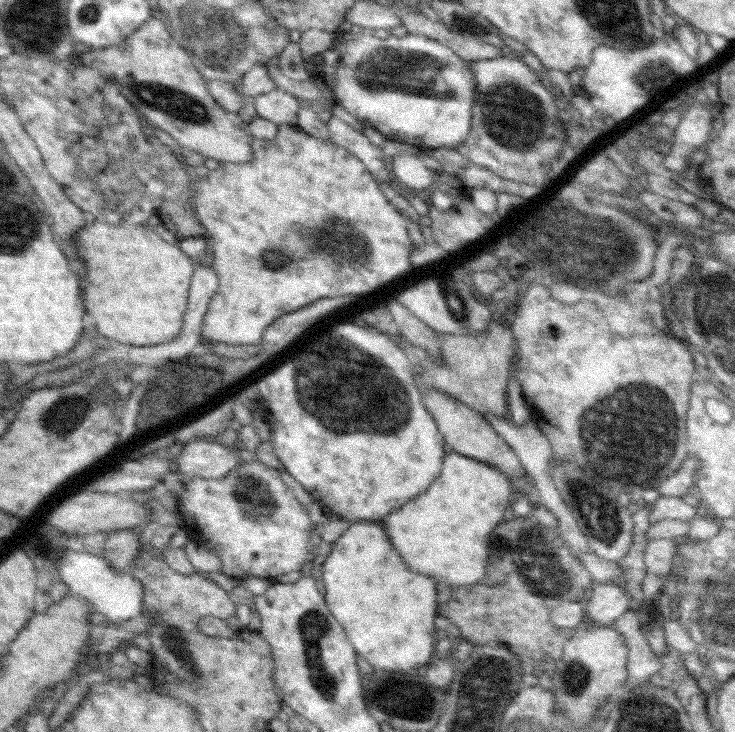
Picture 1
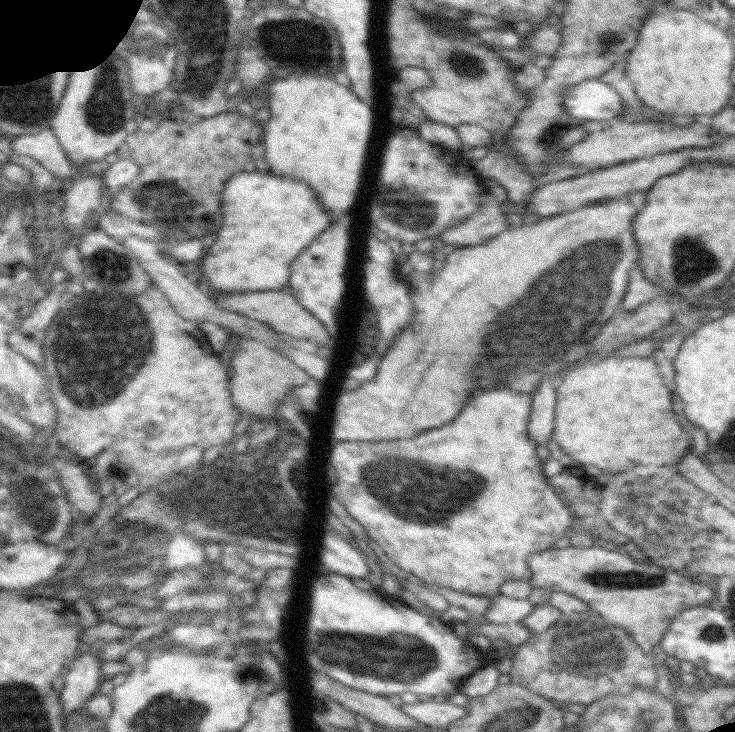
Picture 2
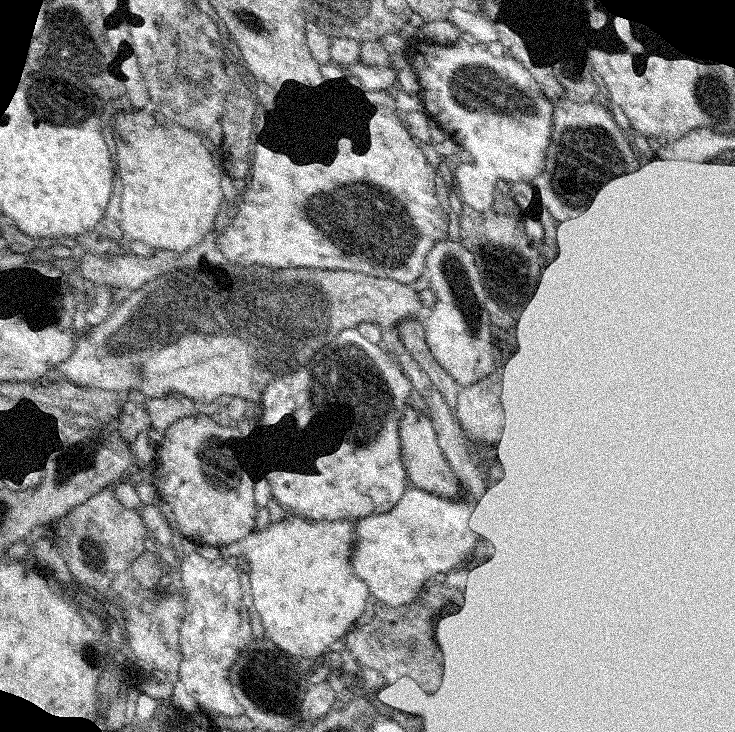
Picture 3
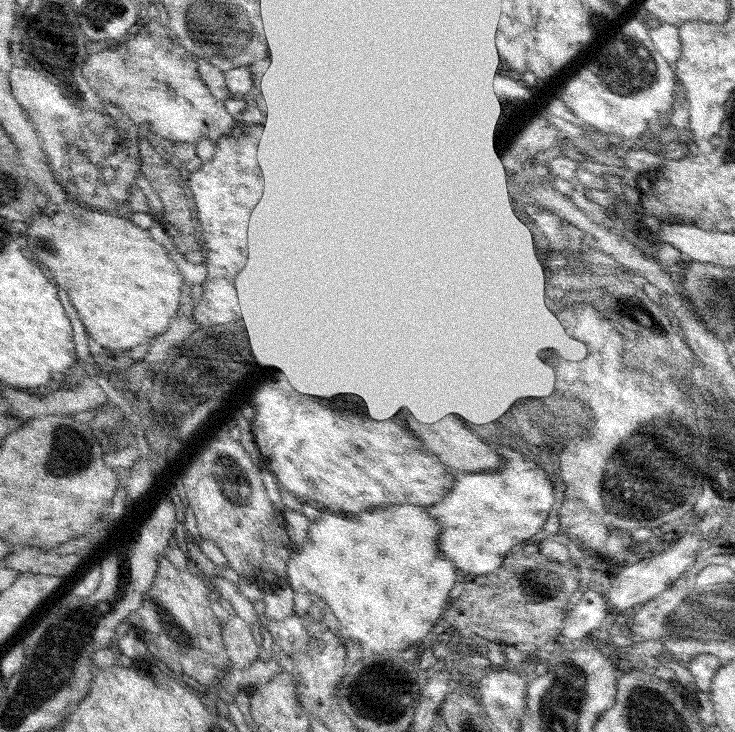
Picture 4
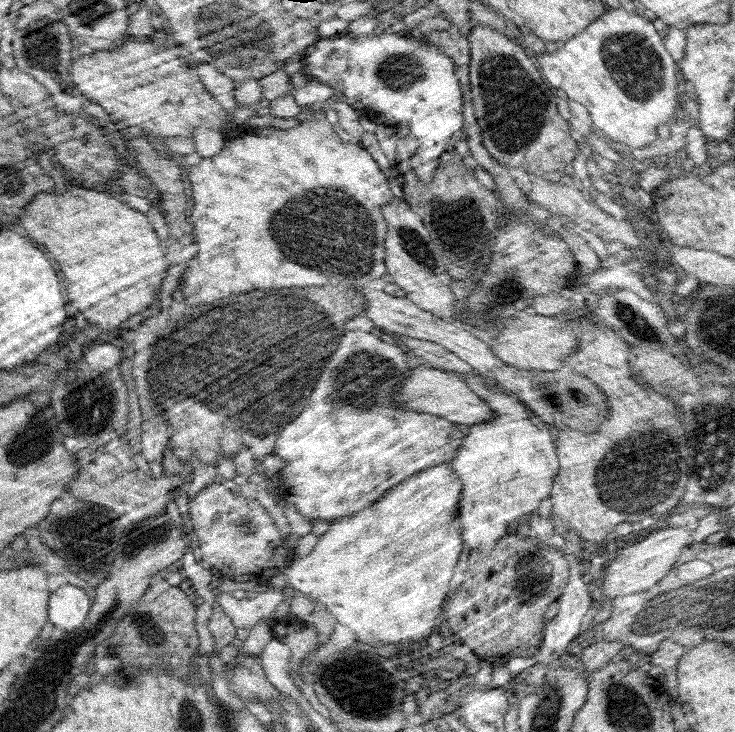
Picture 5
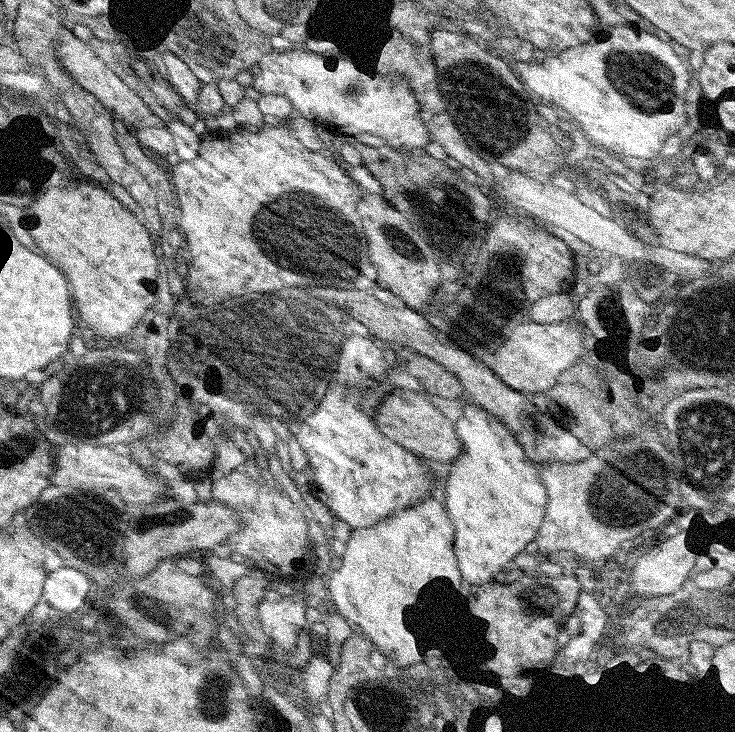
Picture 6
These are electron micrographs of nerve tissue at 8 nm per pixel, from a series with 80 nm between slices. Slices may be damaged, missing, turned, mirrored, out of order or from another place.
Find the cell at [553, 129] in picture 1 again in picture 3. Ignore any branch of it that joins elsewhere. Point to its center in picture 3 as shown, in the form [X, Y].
[590, 182]

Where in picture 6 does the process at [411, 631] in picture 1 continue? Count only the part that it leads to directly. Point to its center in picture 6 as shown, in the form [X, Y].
[400, 588]

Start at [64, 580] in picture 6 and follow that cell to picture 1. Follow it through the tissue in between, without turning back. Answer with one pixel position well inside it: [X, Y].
[118, 596]

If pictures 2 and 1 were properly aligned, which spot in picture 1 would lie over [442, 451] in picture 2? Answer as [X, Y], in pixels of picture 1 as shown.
[295, 290]

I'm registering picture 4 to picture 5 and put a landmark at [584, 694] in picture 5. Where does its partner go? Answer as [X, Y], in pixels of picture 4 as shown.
[607, 693]

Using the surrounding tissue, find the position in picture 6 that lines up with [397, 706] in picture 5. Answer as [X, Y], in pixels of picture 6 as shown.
[422, 729]

